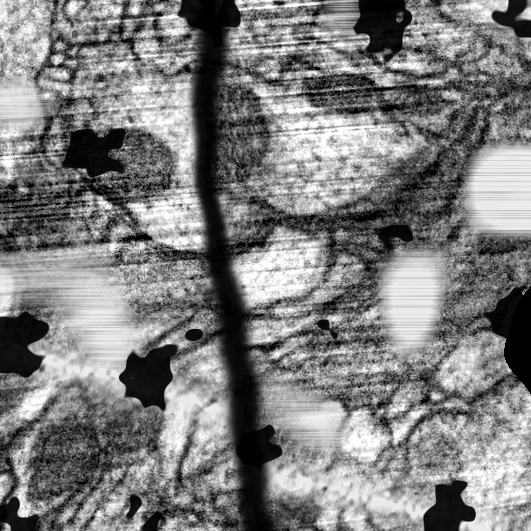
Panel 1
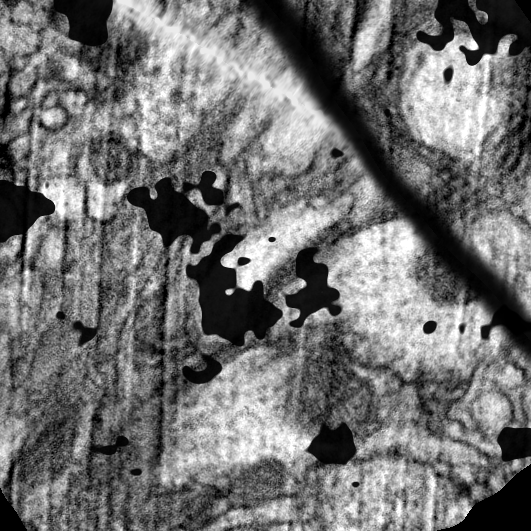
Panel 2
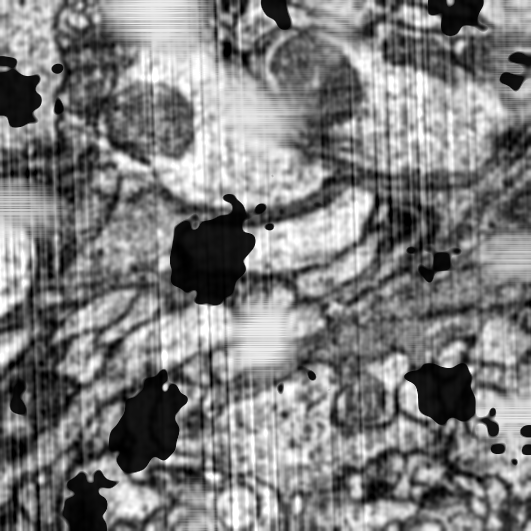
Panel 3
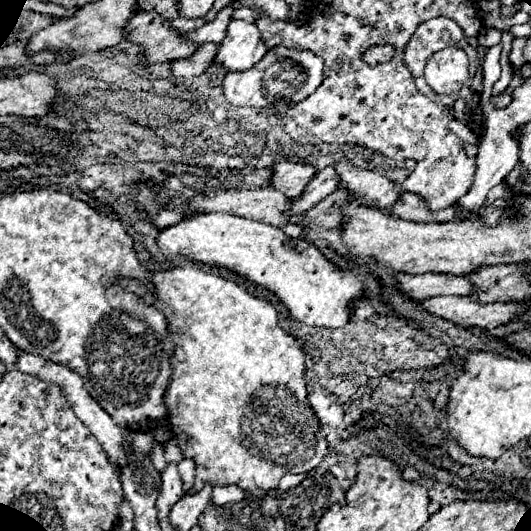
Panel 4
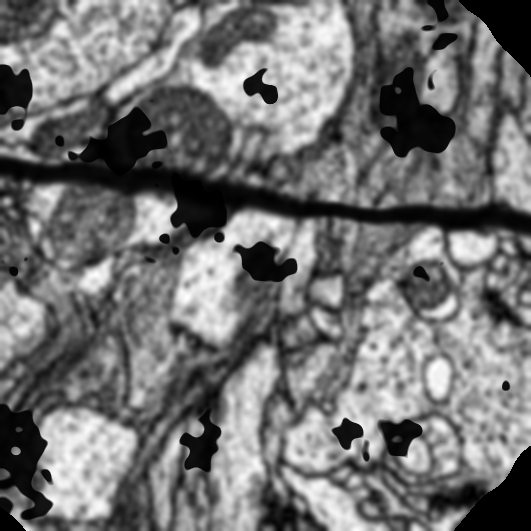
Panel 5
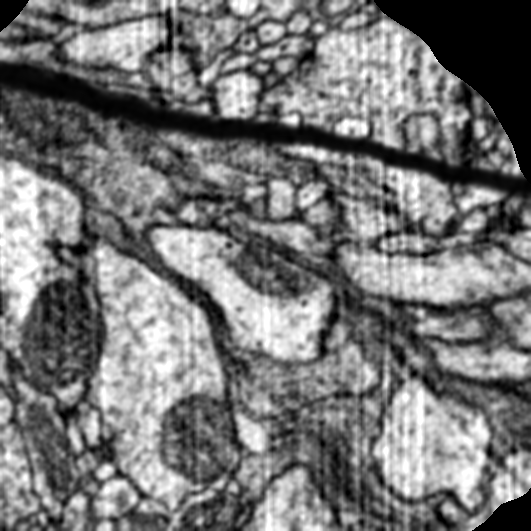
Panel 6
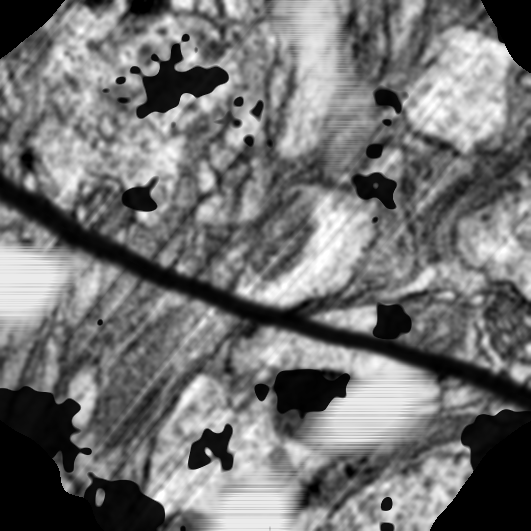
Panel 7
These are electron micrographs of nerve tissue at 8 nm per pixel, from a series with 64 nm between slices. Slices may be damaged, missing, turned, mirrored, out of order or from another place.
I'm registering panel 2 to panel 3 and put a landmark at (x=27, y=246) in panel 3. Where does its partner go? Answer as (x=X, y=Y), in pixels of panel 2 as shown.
(x=415, y=130)

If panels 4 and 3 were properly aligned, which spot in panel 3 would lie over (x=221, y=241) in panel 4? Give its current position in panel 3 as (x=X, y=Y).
(x=315, y=238)

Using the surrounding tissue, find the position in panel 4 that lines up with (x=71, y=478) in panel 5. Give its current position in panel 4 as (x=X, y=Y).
(x=521, y=401)

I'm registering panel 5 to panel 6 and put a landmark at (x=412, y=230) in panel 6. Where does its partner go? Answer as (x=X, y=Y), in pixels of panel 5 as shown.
(x=293, y=440)

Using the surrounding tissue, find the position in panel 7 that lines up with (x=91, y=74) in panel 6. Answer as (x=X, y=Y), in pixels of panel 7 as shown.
(x=31, y=331)

